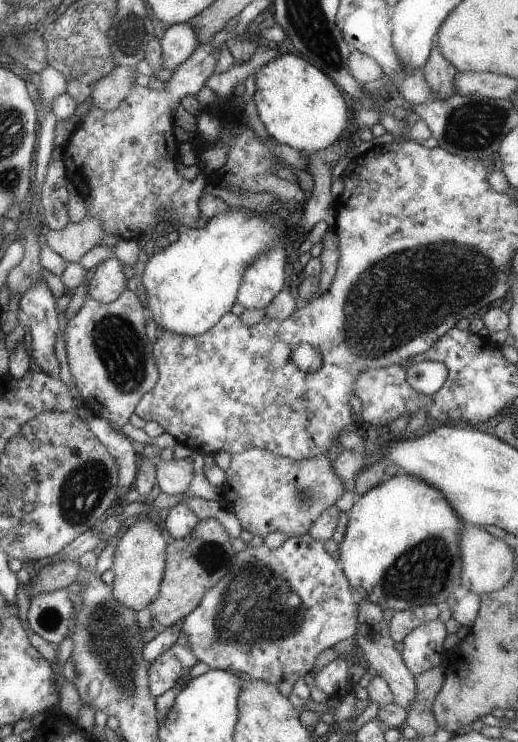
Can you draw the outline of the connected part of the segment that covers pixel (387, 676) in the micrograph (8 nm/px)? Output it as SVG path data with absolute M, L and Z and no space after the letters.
M358 597L357 603L356 646L360 647L364 653L369 670L374 671L388 684L389 690L393 694L393 703L407 709L407 706L413 702L413 696L415 696L415 676L403 664L400 652L393 648L394 641L389 636L388 622L381 616L384 609L369 602L367 598Z

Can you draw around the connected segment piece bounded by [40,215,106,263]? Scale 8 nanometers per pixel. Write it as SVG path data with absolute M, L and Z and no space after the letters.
M85 215L79 222L69 223L61 230L42 229L40 241L70 263L78 262L95 244L99 245L105 235L101 222Z

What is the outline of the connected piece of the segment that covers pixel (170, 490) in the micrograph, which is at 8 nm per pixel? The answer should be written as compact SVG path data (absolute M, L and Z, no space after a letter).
M185 459L160 460L156 466L156 491L165 492L170 496L180 497L193 480L192 464Z

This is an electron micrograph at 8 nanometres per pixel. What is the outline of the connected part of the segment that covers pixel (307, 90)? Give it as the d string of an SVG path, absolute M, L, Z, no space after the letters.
M293 54L278 55L256 69L252 97L271 139L305 155L337 142L350 122L351 104L343 91L313 64Z

